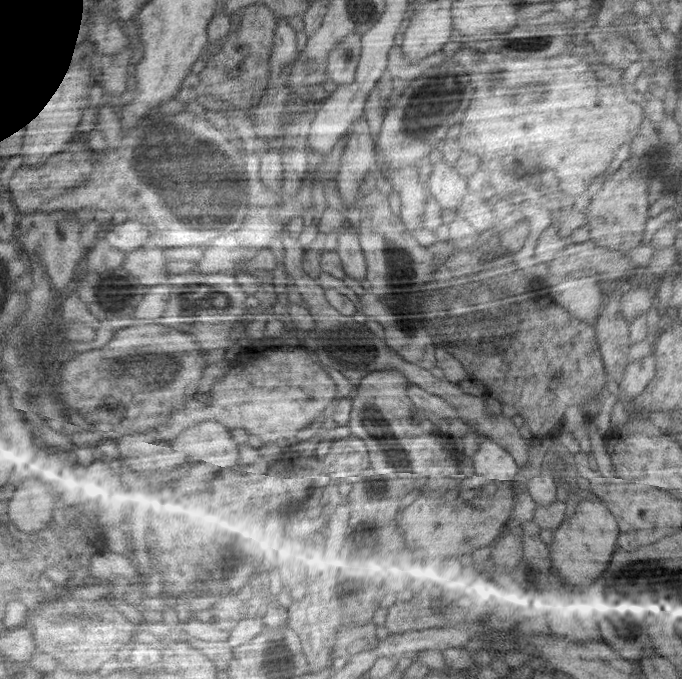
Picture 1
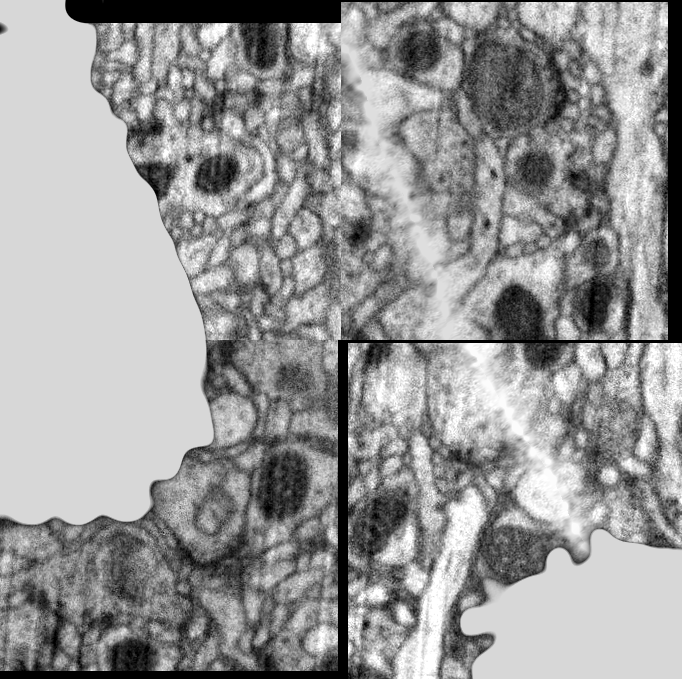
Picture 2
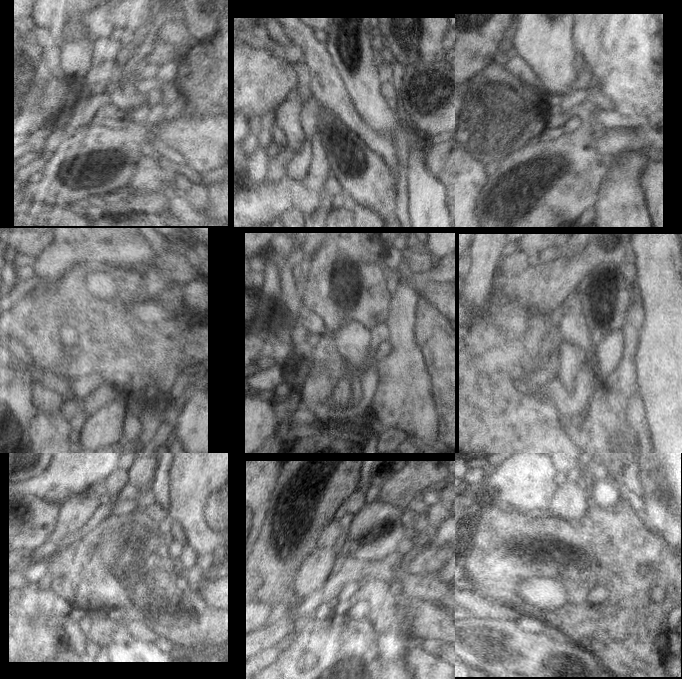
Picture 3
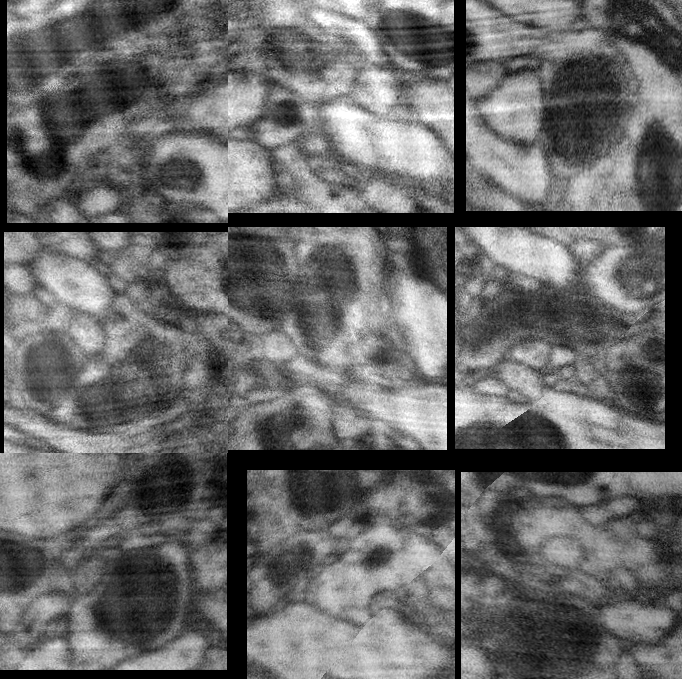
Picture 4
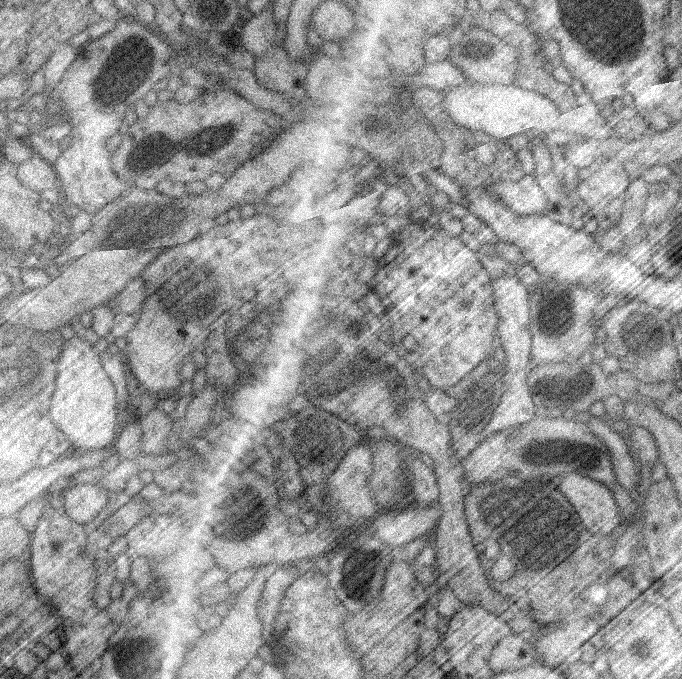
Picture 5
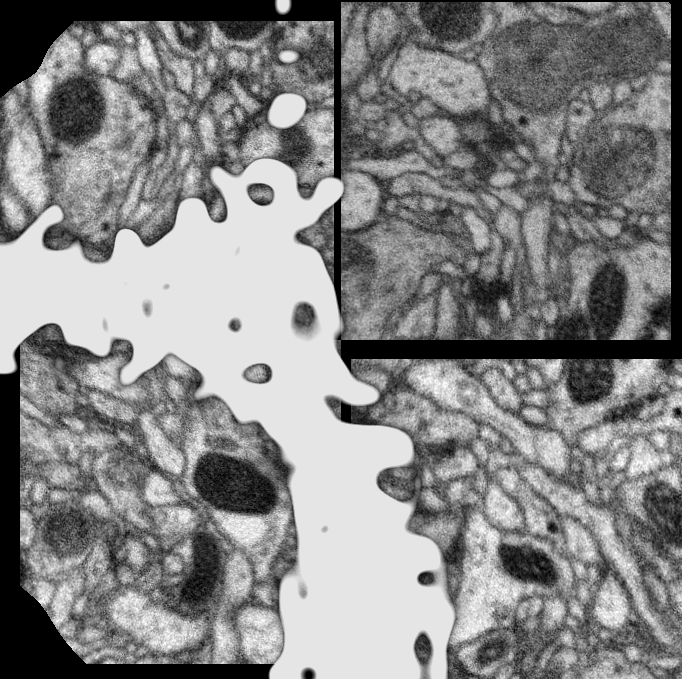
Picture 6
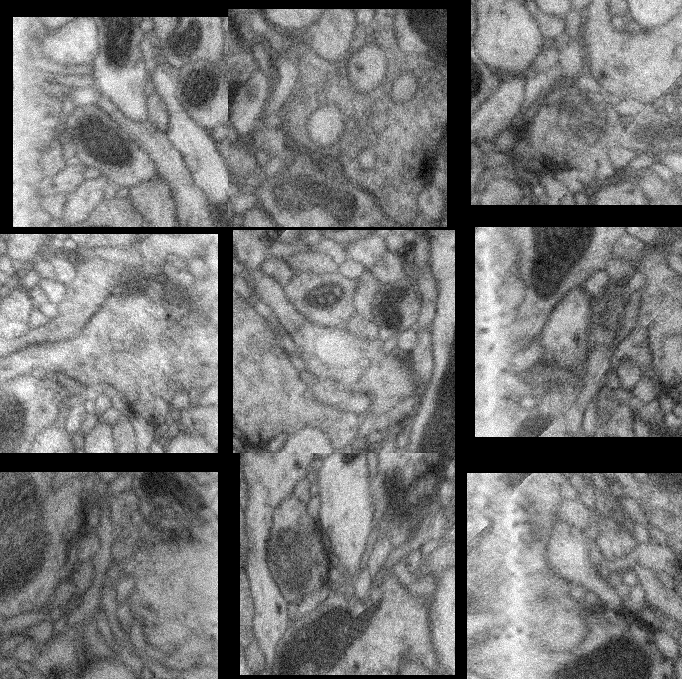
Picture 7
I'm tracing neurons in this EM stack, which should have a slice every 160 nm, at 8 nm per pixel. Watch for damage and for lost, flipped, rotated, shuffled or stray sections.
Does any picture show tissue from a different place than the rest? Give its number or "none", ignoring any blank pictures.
4

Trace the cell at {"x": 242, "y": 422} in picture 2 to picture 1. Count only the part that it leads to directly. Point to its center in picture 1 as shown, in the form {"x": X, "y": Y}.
{"x": 491, "y": 465}

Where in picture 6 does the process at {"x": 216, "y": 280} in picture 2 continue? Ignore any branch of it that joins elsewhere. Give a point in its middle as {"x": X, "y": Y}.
{"x": 506, "y": 224}

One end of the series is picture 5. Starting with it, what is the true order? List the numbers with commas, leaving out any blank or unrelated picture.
5, 6, 2, 3, 7, 1

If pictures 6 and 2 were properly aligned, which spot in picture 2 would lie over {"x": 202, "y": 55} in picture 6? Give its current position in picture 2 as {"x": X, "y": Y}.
{"x": 201, "y": 653}

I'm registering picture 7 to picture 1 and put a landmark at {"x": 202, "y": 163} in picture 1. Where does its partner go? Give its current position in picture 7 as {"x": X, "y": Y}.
{"x": 306, "y": 648}

